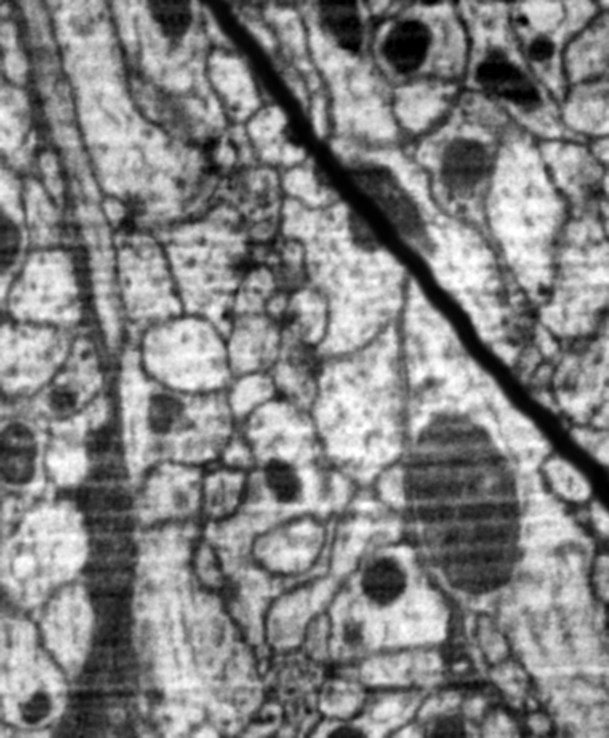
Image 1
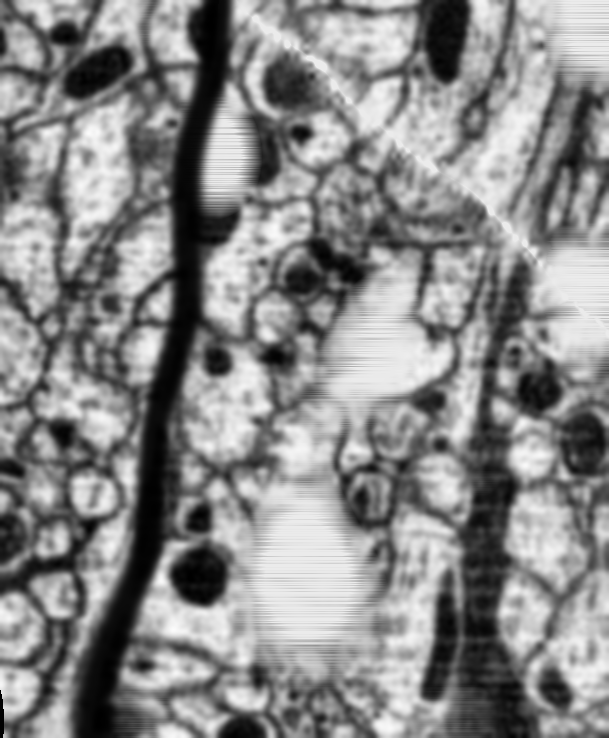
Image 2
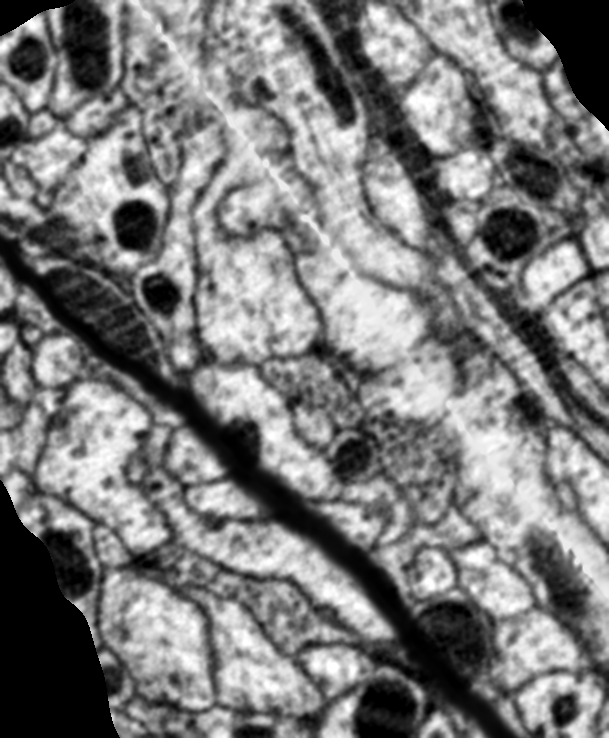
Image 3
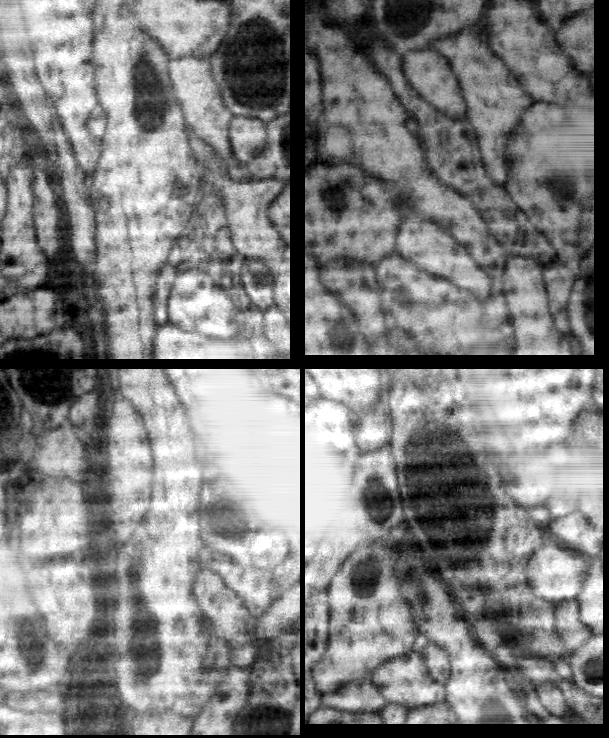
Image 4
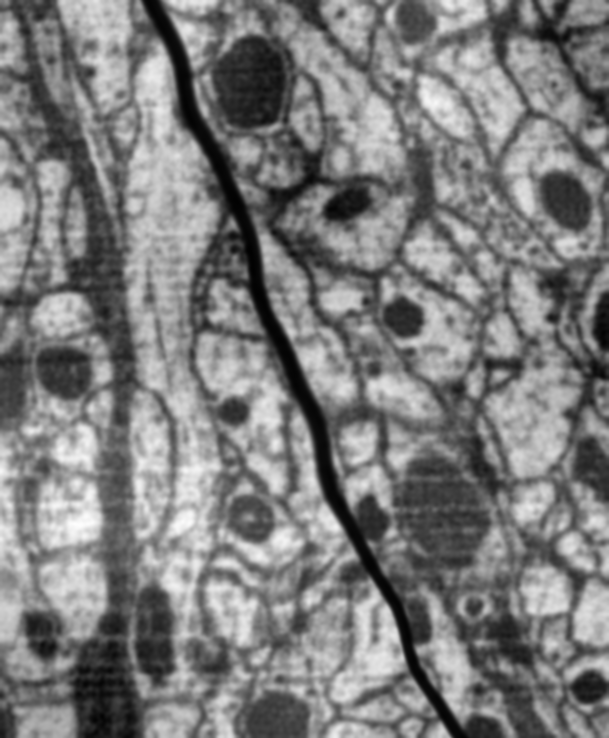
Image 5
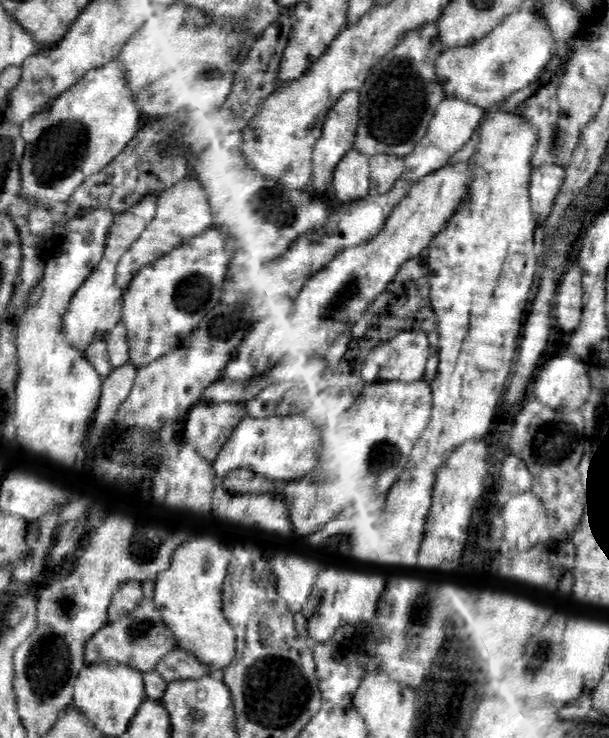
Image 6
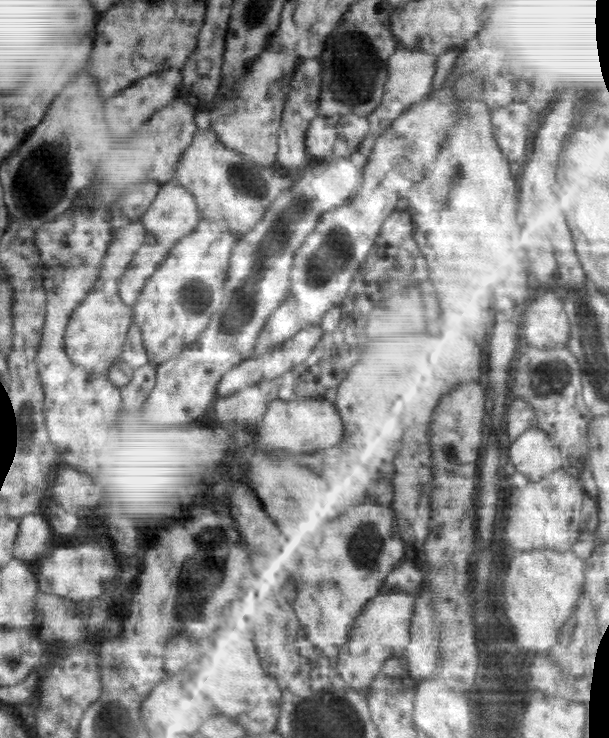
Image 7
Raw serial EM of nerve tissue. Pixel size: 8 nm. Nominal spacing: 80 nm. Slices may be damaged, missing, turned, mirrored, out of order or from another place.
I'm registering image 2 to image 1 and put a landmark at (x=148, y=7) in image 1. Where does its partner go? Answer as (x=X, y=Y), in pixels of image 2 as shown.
(x=471, y=26)

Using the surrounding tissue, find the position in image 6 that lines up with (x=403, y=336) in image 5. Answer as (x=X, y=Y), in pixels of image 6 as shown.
(x=190, y=315)

